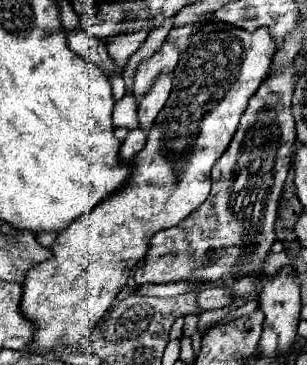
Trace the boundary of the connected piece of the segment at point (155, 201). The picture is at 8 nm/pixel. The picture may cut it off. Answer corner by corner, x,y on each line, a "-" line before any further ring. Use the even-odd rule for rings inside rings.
209,24
191,38
189,48
181,54
179,64
173,70
173,90
167,104
147,134
145,148
129,162
131,180
107,196
89,214
79,216
71,226
61,230
51,246
55,258
27,272
21,310
37,326
31,342
33,348
57,348
89,342
91,330
111,308
111,302
119,290
127,284
131,268
145,256
153,234
179,224
191,210
199,208
207,200
211,192
211,168
227,150
233,134
237,132
249,98
267,78
275,52
277,46
267,26
249,32
231,24

